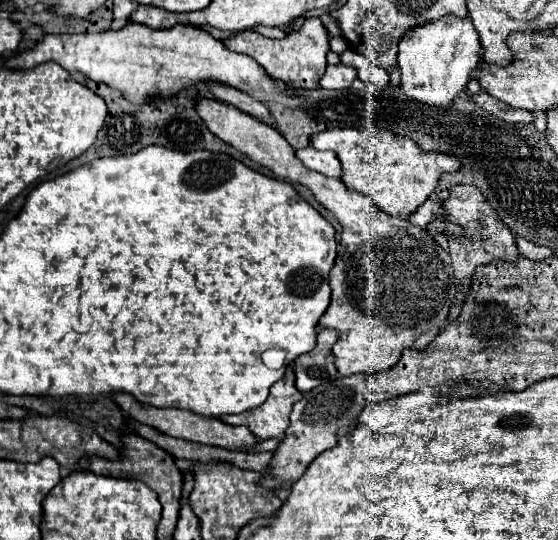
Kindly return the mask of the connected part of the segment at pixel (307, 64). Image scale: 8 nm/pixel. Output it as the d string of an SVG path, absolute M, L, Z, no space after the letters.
M307 18L303 26L299 28L299 32L295 30L287 34L283 40L271 40L253 30L245 30L245 32L237 32L231 38L225 38L223 44L233 52L249 54L253 60L257 60L263 66L269 78L281 80L285 82L287 88L293 88L293 90L295 88L307 88L307 90L319 88L319 80L327 68L325 56L329 52L329 40L319 18Z

